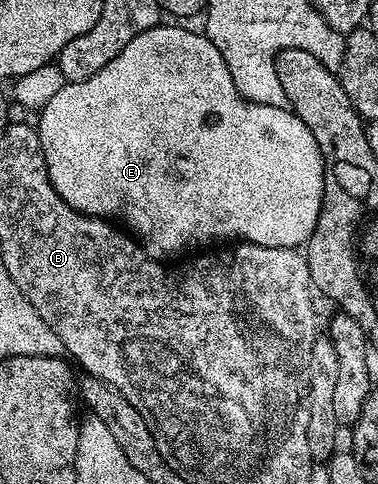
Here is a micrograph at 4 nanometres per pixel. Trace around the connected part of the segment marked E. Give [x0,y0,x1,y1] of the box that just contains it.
[37,26,323,261]

